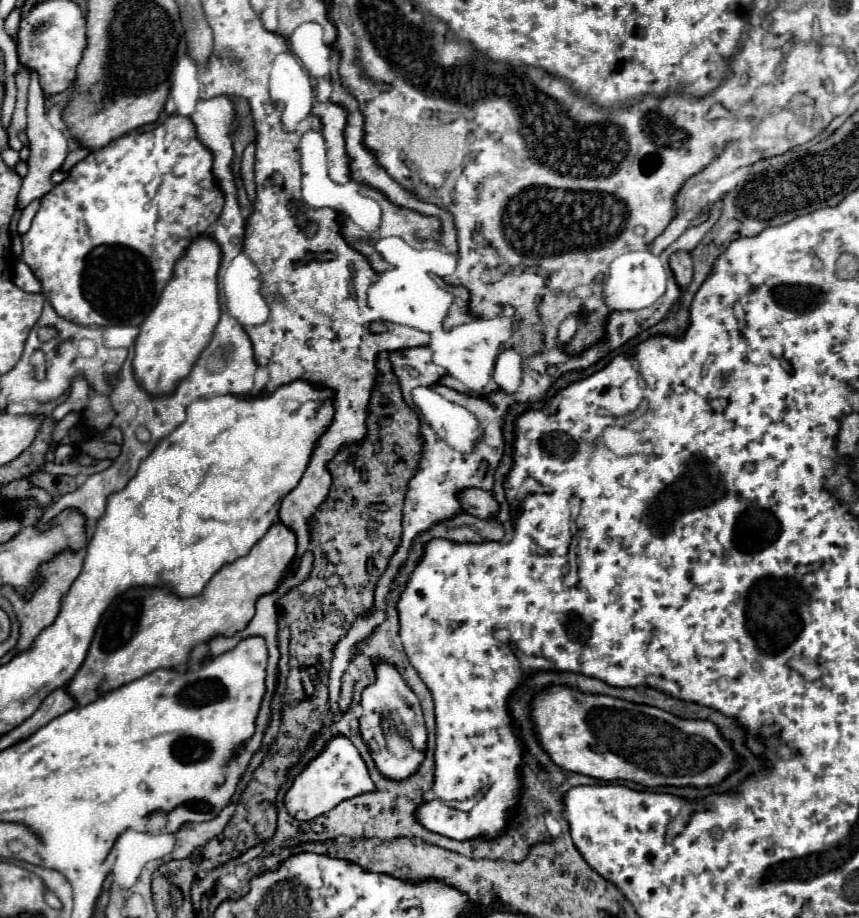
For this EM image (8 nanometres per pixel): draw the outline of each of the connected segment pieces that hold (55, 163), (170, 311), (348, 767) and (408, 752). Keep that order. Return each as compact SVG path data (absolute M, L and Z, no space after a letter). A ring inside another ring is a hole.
M31 70L31 86L29 86L29 100L27 100L27 136L31 142L31 148L29 148L31 156L29 156L29 174L23 178L23 186L17 198L19 208L25 208L35 198L43 198L53 188L51 174L63 166L69 154L69 138L61 130L53 128L45 118L45 96L39 84L39 74L35 70Z
M201 234L193 238L185 254L177 260L173 278L167 282L157 306L141 324L141 332L135 340L133 370L149 394L161 396L173 392L177 380L191 372L197 356L205 344L209 344L213 328L221 316L217 292L217 270L221 258L221 248L211 236Z
M337 736L331 738L327 748L307 764L307 768L295 778L293 786L285 794L287 810L297 820L313 820L329 810L333 810L343 800L349 800L353 796L365 794L373 790L373 782L369 778L367 766L363 758L359 756L357 748L351 744L349 738Z
M391 664L375 666L377 682L367 686L361 698L363 716L361 716L361 736L369 746L373 762L377 770L389 780L407 780L413 776L421 762L425 760L427 748L427 728L423 720L423 712L419 706L419 698L413 690L403 682L399 672Z

